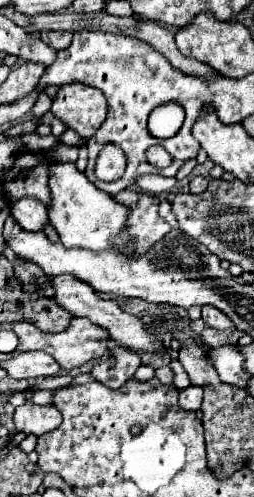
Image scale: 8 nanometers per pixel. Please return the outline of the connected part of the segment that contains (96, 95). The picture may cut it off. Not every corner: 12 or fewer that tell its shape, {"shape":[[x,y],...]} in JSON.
{"shape":[[59,88],[51,112],[87,140],[107,116],[99,88]]}

